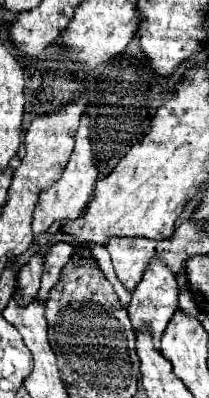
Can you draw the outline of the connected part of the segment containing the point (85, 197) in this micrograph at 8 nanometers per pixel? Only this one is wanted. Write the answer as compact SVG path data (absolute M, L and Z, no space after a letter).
M89 114L81 116L79 128L73 132L73 140L75 140L75 148L73 148L73 154L69 156L69 162L63 166L61 178L57 182L53 182L53 186L41 194L39 204L35 208L33 234L37 234L37 236L41 232L45 232L55 220L75 220L85 210L85 206L91 202L99 170L97 170L93 144L91 144L91 118L89 118Z

